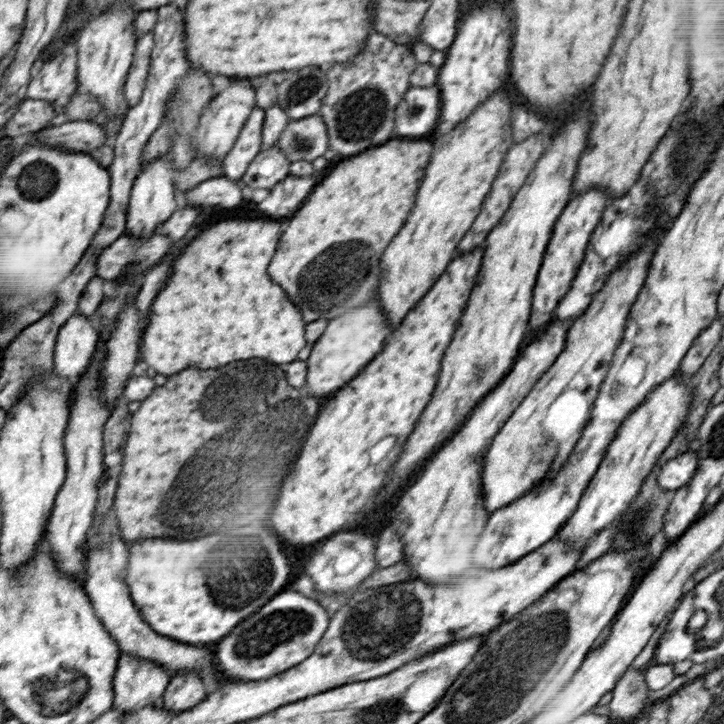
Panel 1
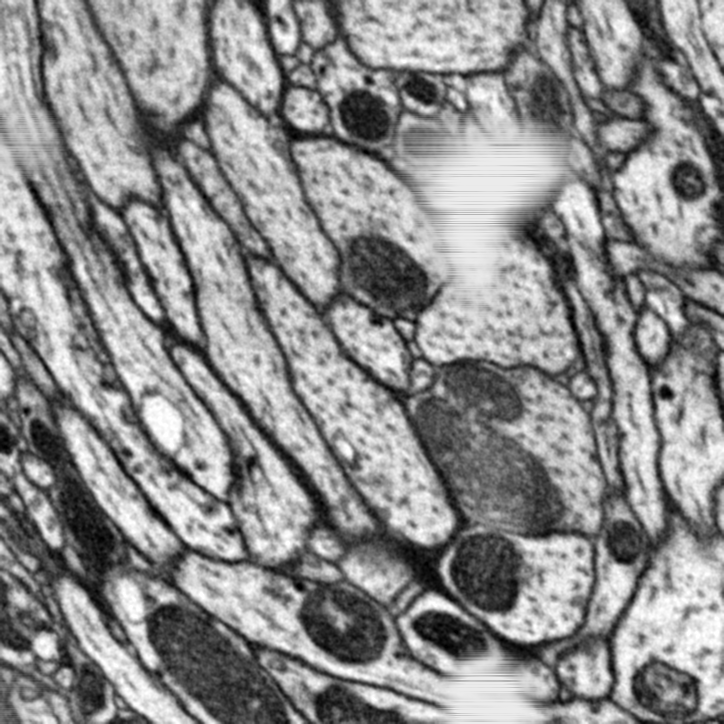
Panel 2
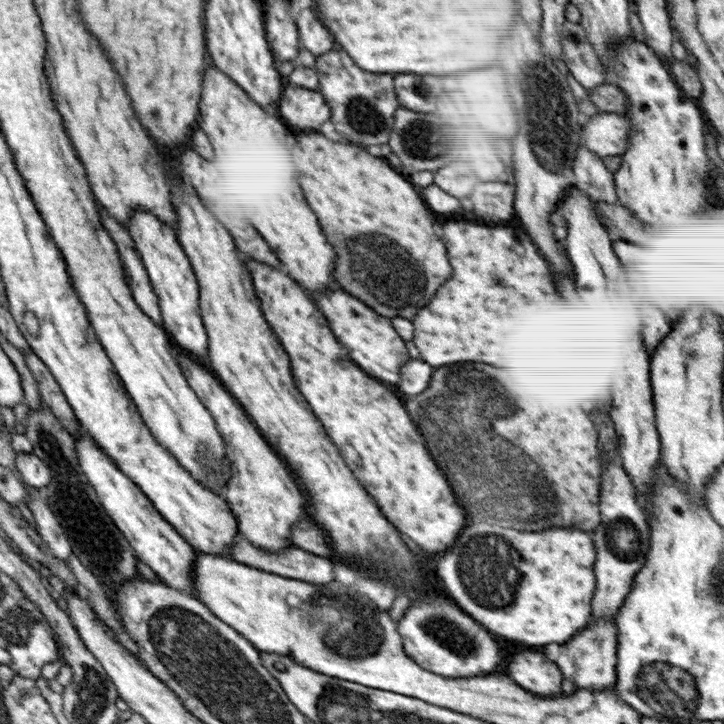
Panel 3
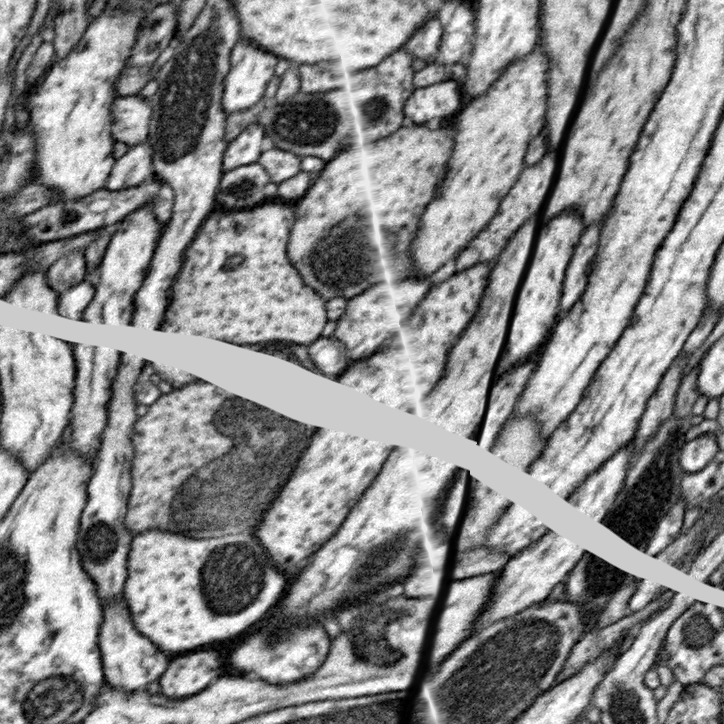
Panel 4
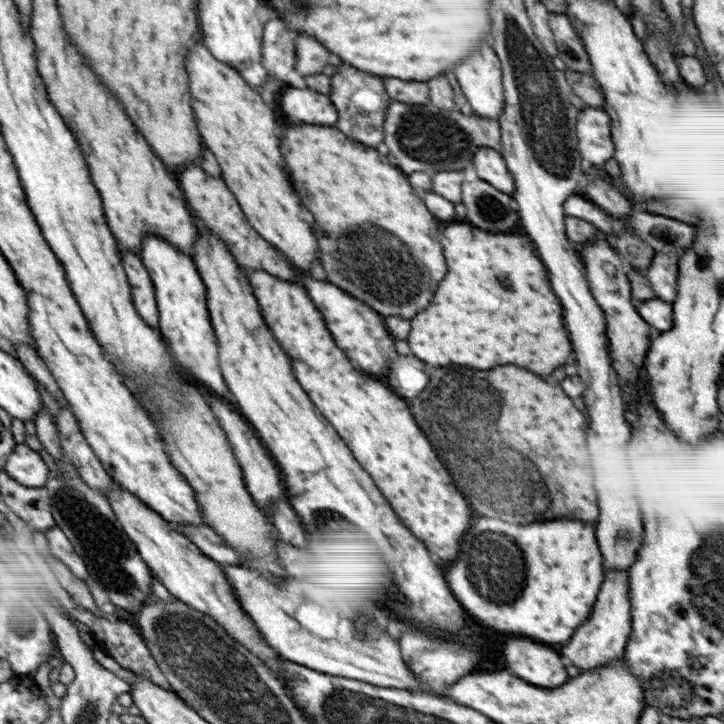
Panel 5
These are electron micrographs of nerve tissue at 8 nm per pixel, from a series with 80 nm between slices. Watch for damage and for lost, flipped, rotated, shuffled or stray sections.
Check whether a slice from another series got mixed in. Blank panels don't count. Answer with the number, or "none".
none

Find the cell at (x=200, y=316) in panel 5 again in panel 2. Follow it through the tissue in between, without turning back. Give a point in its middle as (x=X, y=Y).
(x=158, y=247)

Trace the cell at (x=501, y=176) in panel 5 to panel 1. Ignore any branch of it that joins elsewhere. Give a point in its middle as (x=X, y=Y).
(x=245, y=148)

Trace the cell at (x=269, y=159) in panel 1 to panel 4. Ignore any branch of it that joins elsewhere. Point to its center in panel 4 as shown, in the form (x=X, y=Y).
(x=280, y=165)

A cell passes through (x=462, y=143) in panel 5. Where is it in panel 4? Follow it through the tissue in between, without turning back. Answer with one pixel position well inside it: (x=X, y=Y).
(x=310, y=125)

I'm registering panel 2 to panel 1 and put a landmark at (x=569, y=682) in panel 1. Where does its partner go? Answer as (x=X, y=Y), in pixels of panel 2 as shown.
(x=154, y=682)

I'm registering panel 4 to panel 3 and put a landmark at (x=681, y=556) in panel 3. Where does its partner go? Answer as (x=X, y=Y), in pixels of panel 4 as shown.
(x=42, y=561)

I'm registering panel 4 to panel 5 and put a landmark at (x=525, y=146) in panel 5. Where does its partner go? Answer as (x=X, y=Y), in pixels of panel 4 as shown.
(x=206, y=130)

